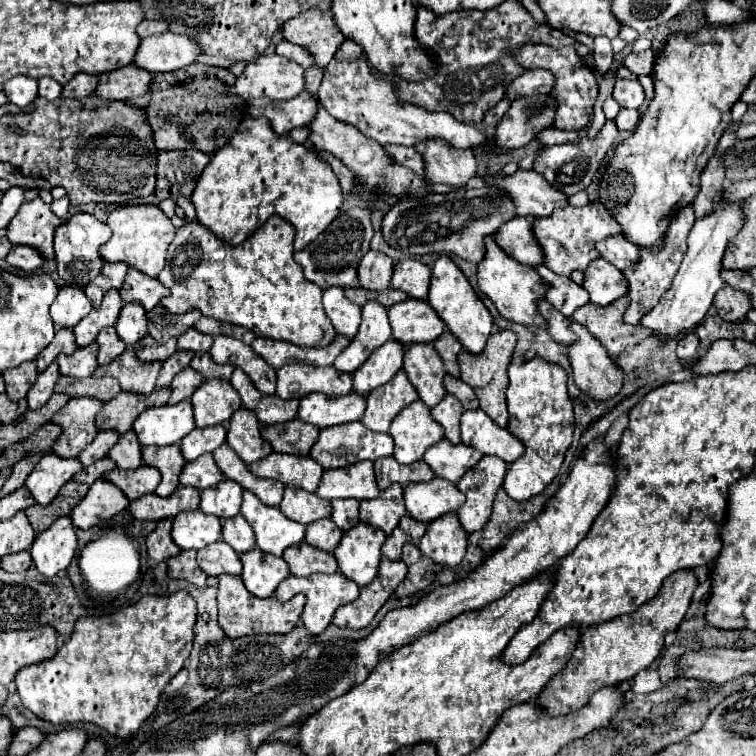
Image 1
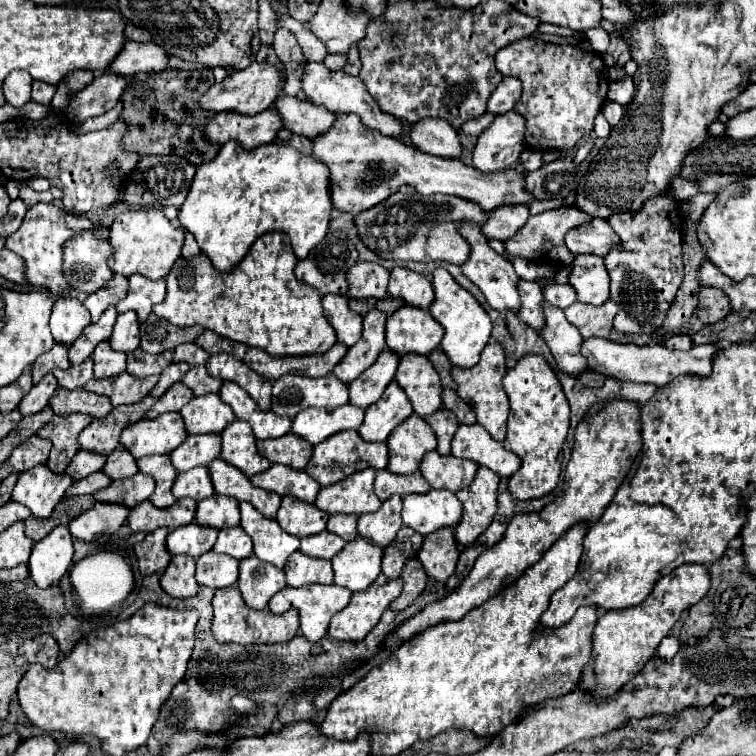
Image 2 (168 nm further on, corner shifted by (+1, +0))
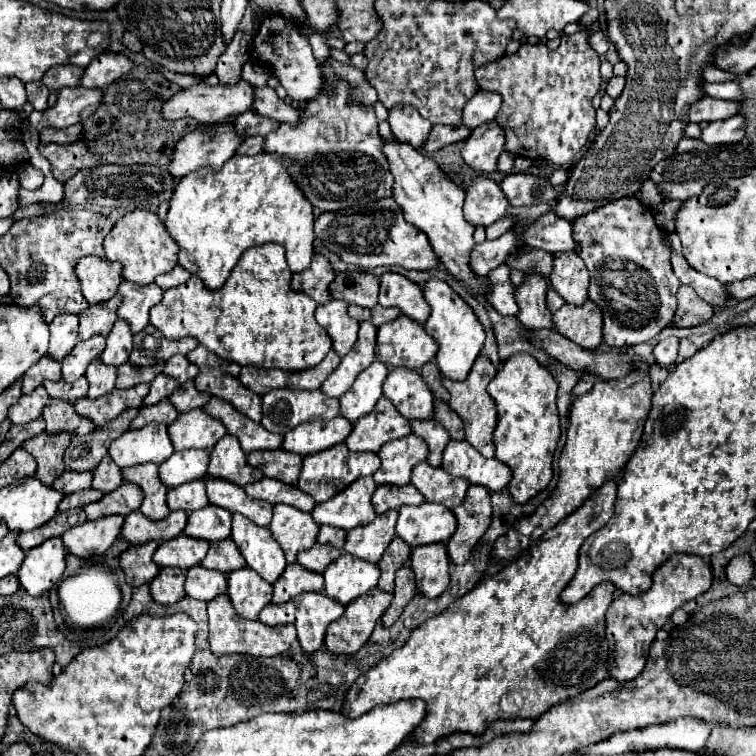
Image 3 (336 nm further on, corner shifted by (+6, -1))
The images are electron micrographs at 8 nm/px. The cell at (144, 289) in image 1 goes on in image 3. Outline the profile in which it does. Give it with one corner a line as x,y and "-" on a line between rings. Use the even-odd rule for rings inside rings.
122,281
120,295
124,299
118,307
118,317
130,325
132,333
140,333
148,325
148,313
162,299
162,293
156,283
132,285
130,281

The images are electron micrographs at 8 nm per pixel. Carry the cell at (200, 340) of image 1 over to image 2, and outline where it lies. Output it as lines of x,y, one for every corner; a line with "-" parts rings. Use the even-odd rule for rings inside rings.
187,342
187,344
181,344
175,348
175,354
173,354
173,362
189,362
191,366
197,366
197,364
207,364
209,360
209,354
197,346
195,342

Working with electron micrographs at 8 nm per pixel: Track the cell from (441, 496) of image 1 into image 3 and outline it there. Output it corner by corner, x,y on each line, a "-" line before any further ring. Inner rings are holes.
422,503
418,507
398,509
396,537
406,541
410,549
430,543
446,543
456,531
456,519
444,505

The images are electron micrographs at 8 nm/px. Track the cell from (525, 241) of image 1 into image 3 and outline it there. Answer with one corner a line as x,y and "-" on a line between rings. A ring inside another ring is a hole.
478,175
466,187
466,201
464,201
464,217
472,225
492,225
500,217
506,215
508,201
500,193
496,181

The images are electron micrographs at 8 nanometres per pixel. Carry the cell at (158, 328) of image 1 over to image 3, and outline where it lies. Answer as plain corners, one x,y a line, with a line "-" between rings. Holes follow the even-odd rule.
148,325
138,335
134,335
134,349
130,353
130,363
136,367
150,367
168,361
176,353
186,355
196,347
198,345
196,341
192,341
192,337
180,341
168,341
158,329
152,329
152,325

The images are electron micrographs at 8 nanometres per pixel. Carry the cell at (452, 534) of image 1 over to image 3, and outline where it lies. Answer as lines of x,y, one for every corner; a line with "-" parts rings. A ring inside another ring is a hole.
424,545
420,549
412,549
410,569
414,571
418,591
424,597
436,599
444,593
450,583
448,563
446,545

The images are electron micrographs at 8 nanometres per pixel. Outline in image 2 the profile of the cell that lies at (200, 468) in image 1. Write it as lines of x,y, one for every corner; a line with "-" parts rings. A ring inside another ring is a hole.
193,468
189,472
181,472
175,478
173,484
173,496
175,498
193,498
193,500
205,500
215,494
213,482
209,480
209,470
207,468

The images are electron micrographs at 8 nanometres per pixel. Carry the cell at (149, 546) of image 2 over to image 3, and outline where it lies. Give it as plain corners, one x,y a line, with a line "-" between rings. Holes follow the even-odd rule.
150,541
148,545
130,545
120,555
120,567
126,575
128,585
140,587
156,577
156,573
160,571
158,565
152,561
152,553
156,551
156,547
156,541

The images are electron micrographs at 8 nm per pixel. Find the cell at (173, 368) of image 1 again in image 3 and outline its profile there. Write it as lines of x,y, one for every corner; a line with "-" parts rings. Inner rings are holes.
158,375
152,383
150,383
150,393
146,395
144,399
144,405
150,407
150,405
156,405
158,401
162,399
168,399
174,391
178,389
176,381
172,381
172,377
164,377
164,375

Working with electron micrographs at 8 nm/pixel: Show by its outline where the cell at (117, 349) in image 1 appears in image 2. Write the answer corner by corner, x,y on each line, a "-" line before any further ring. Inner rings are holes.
109,340
101,342
95,352
93,352
93,360
95,360
95,376
97,378
115,378
125,370
125,352
117,352
111,348

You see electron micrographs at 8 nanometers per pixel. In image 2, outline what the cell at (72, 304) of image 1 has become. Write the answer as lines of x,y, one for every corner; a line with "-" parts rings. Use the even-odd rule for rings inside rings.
61,296
55,300
51,314
51,332
57,342
71,344
77,340
79,332
91,322
85,304
73,296

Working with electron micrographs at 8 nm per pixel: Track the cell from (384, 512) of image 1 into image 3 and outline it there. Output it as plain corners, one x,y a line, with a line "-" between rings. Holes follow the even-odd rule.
392,509
392,513
384,513
384,517
376,517
368,525
348,531
342,551
360,557
364,561
378,563
388,543
394,539
396,519
398,519
398,511

